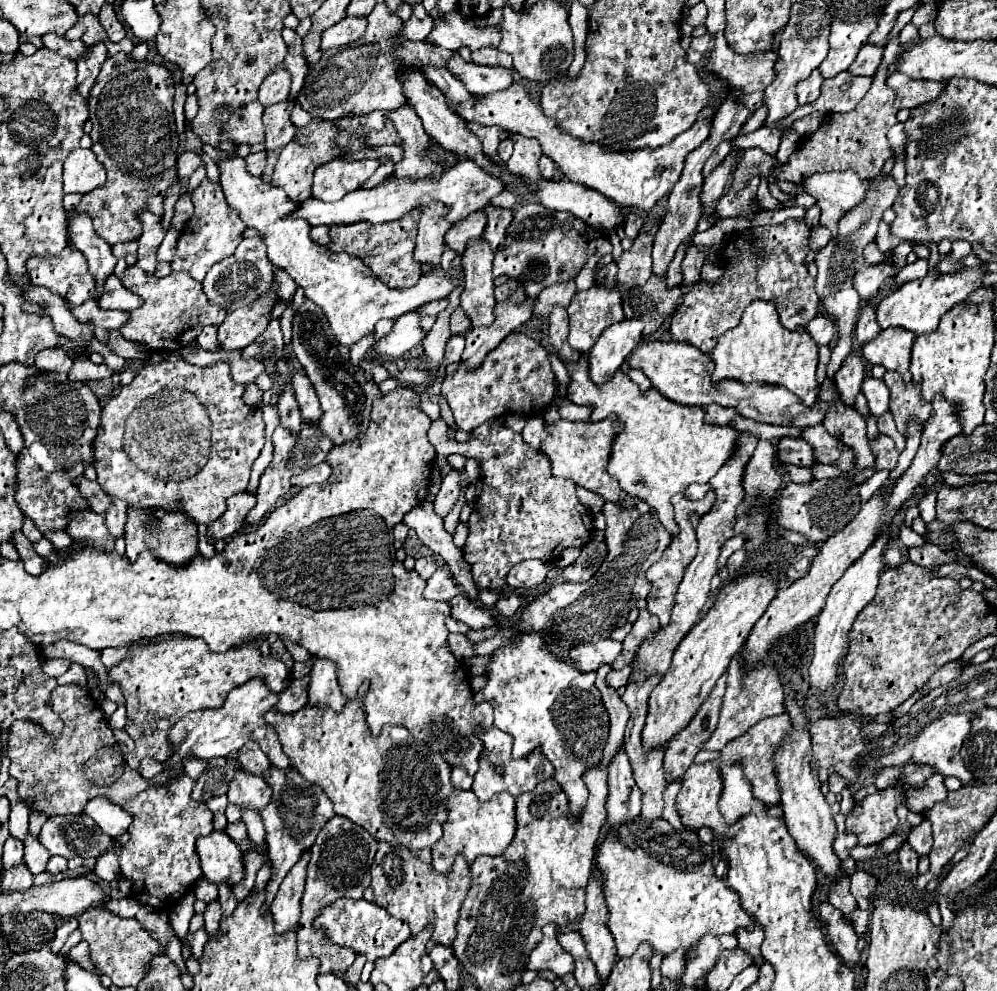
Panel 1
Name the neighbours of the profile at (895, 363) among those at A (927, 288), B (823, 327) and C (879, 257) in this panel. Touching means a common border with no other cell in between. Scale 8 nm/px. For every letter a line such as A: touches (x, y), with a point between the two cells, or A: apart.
A: touches (900, 328)
B: apart
C: apart

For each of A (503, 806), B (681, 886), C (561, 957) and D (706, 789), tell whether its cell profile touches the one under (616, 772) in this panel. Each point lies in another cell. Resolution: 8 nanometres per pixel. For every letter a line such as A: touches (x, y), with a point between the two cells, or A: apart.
A: apart
B: touches (625, 822)
C: apart
D: apart

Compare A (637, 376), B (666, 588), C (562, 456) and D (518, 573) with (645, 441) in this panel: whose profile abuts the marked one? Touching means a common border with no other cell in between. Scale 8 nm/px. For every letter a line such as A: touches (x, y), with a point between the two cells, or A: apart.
A: touches (637, 385)
B: touches (673, 514)
C: touches (611, 450)
D: apart

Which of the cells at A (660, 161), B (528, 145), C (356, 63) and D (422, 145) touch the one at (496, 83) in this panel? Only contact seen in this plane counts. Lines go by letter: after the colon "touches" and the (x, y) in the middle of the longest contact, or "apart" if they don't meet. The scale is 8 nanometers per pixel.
A: touches (494, 92)
B: apart
C: touches (449, 58)
D: apart

